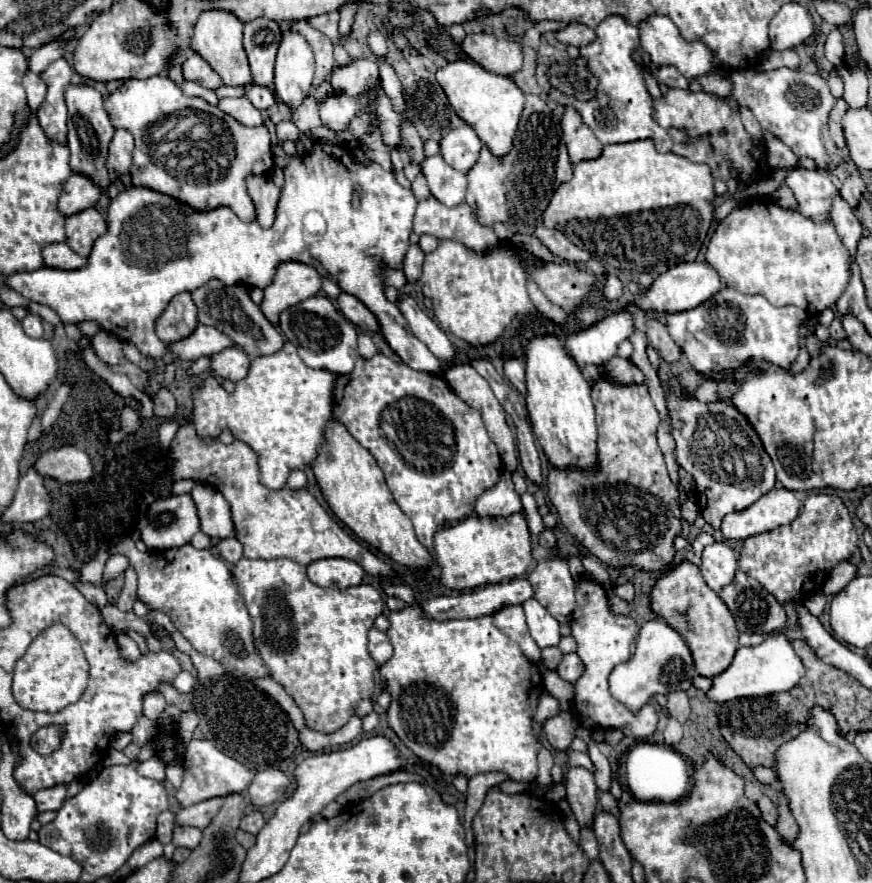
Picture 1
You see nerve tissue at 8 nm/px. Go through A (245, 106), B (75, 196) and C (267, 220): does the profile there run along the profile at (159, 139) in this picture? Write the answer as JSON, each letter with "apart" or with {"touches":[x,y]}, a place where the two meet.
{"A":{"touches":[236,119]},"B":"apart","C":{"touches":[250,194]}}

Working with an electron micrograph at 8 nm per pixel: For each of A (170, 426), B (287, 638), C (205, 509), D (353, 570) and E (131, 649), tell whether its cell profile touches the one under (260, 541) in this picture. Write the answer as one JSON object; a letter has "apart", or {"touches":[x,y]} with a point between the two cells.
{"A":{"touches":[173,437]},"B":{"touches":[274,558]},"C":{"touches":[224,499]},"D":{"touches":[340,557]},"E":"apart"}

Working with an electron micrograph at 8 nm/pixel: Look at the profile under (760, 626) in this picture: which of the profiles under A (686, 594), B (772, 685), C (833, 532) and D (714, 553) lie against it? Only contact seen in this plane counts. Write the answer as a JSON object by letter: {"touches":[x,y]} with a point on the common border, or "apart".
{"A":{"touches":[730,613]},"B":{"touches":[773,632]},"C":{"touches":[761,585]},"D":{"touches":[729,583]}}

